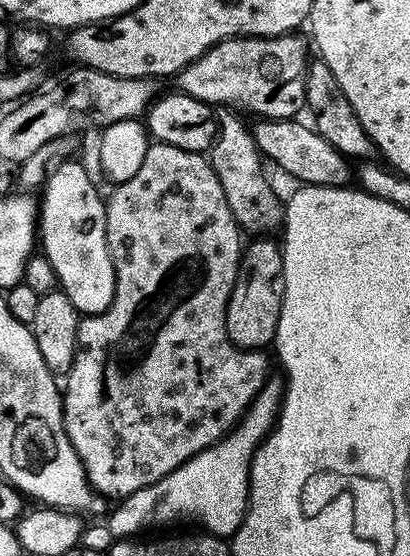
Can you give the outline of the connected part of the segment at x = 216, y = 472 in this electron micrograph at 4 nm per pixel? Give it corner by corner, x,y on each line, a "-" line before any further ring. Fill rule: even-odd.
268,378
259,390
259,396
243,413
242,419
219,442
206,447
201,453
185,461
173,473
148,487
137,489
129,497
114,504
115,512
108,514
107,527
116,540
142,536
150,527
162,523
175,523
178,519
192,519
200,523
204,532
220,537
230,537
243,523
247,512
247,493
251,490
251,458
259,444
271,434
279,418
284,384

